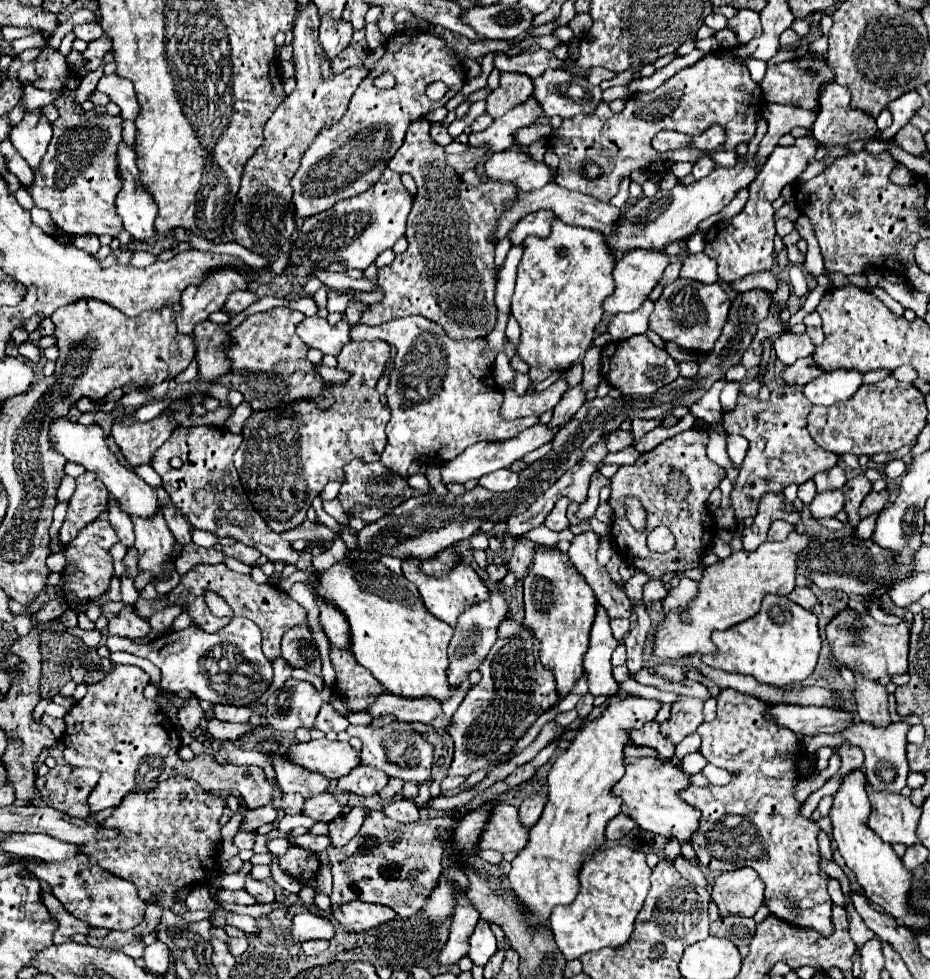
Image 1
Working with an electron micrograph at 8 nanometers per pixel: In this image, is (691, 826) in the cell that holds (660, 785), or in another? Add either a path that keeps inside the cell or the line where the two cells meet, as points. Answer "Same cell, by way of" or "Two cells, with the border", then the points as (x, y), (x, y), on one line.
Same cell, by way of (669, 794)

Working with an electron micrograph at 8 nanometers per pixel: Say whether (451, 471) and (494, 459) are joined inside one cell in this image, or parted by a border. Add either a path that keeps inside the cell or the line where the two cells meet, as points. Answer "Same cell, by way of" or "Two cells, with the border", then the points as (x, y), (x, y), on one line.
Same cell, by way of (474, 466)

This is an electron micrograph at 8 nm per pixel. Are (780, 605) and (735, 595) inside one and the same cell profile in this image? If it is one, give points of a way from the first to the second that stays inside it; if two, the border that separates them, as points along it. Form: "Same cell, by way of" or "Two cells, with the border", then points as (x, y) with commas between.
Two cells, with the border (717, 630), (732, 628), (735, 624), (740, 624), (751, 618), (751, 616), (755, 616), (760, 610), (763, 598), (768, 593), (788, 596)

